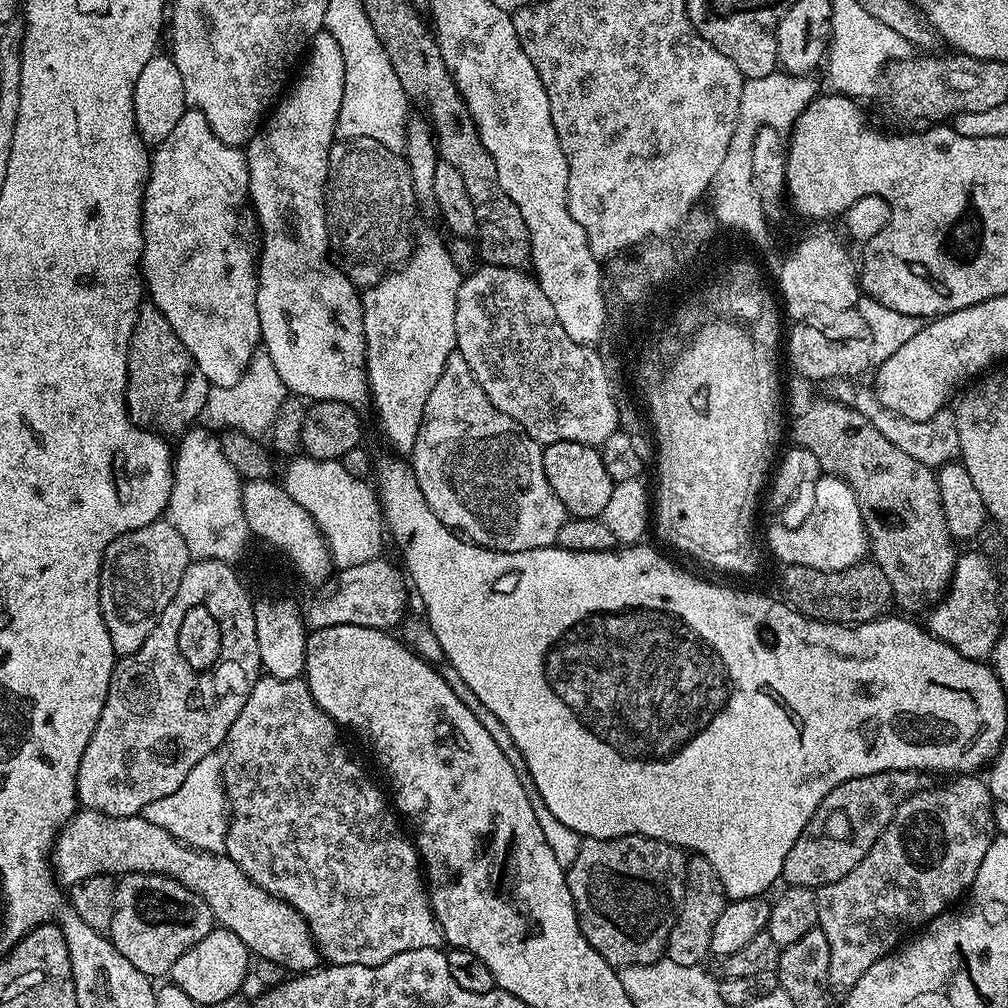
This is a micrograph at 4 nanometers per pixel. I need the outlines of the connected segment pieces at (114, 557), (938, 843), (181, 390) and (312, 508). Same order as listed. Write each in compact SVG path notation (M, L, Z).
M164 518L138 530L130 530L110 542L104 555L104 564L100 567L100 609L106 622L106 630L110 630L110 642L117 657L134 654L140 649L142 642L150 638L150 630L154 630L154 626L162 618L162 610L166 610L174 594L178 594L178 582L182 582L182 574L186 574L189 563L188 546L182 534L178 534L178 530L174 530L174 526Z
M960 774L949 779L952 780L949 784L940 784L937 788L929 786L906 797L874 846L870 846L866 858L862 858L846 878L815 889L817 925L830 944L828 986L835 995L837 992L837 997L847 996L854 982L858 982L874 962L887 956L909 934L923 929L935 916L949 911L972 887L978 866L982 866L982 857L986 850L990 850L994 835L994 799L989 785L978 777L976 774Z
M141 303L128 351L128 389L124 392L124 398L128 401L129 416L141 428L151 428L161 434L183 433L200 420L200 411L202 406L206 406L209 387L208 379L204 377L202 370L198 370L190 350L186 350L178 334L174 334L174 326L170 326L166 314L156 304Z
M300 454L287 462L282 486L314 518L332 551L333 565L343 570L377 559L384 540L386 544L386 525L377 489L367 479L354 478L338 460L319 460Z

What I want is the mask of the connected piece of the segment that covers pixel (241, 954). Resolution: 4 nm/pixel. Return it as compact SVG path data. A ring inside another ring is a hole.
M218 926L205 938L202 938L200 942L191 947L186 954L179 956L178 961L175 962L169 972L169 977L171 983L176 984L198 1006L220 1004L241 988L248 972L248 960L250 961L250 953L242 940L227 928Z

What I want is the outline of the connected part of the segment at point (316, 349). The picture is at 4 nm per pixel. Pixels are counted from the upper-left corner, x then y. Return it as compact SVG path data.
M326 30L316 33L307 56L300 77L291 81L282 99L271 109L266 123L246 145L250 174L248 195L262 233L262 251L258 261L260 338L289 393L304 398L312 396L313 401L337 400L343 404L361 406L364 403L367 405L370 400L364 302L361 293L356 293L351 278L332 261L334 252L330 247L324 203L328 155L337 135L335 132L338 131L336 119L342 106L346 70L342 62L342 50L338 50L338 42L334 42Z

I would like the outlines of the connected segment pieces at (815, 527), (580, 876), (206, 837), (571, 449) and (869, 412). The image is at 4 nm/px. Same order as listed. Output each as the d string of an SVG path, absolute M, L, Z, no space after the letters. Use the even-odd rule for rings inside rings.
M821 475L814 485L816 501L812 504L812 513L797 528L779 528L772 524L768 528L768 548L781 560L781 565L810 566L814 570L846 570L850 566L861 563L869 555L868 529L864 526L864 513L854 490L837 476Z
M619 836L613 840L581 839L581 848L578 850L578 856L574 859L573 864L566 869L568 885L570 886L570 898L576 907L576 917L586 942L590 942L590 946L594 946L594 950L598 950L598 954L602 954L602 958L606 958L606 962L610 962L613 968L619 970L626 966L653 964L654 961L661 959L667 953L672 921L675 919L677 912L680 911L680 901L684 897L686 863L685 853L681 849L658 838L650 838L649 836Z
M219 751L210 753L190 774L186 774L186 782L174 790L174 794L166 794L166 798L158 798L158 802L150 802L142 813L145 820L154 822L166 834L178 838L183 844L197 848L200 852L224 852L224 843L228 833L228 796L224 793L224 757Z
M554 442L543 445L544 469L552 492L558 494L569 517L600 518L614 483L603 466L601 449L582 442Z
M851 379L833 380L830 388L832 388L831 399L838 401L839 404L848 404L854 410L858 410L858 414L862 414L871 424L878 426L882 438L890 438L890 442L894 442L894 446L898 446L898 450L910 454L910 458L915 458L917 462L922 462L928 468L940 470L943 464L948 464L951 460L955 461L959 457L958 422L956 413L951 407L945 406L938 414L934 414L934 418L911 420L895 416L890 410L886 410L873 393L864 392Z

